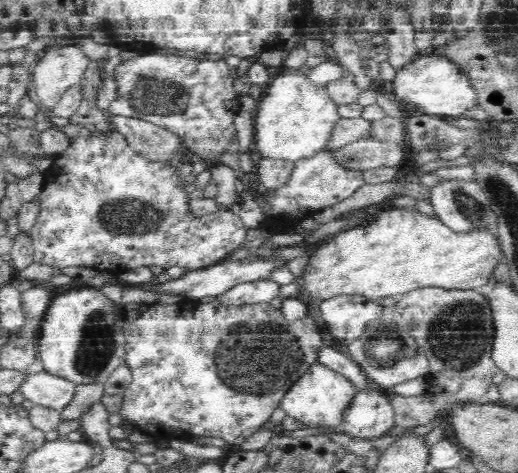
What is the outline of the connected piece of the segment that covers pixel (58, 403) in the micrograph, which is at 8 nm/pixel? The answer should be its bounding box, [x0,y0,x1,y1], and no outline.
[20,372,77,411]

